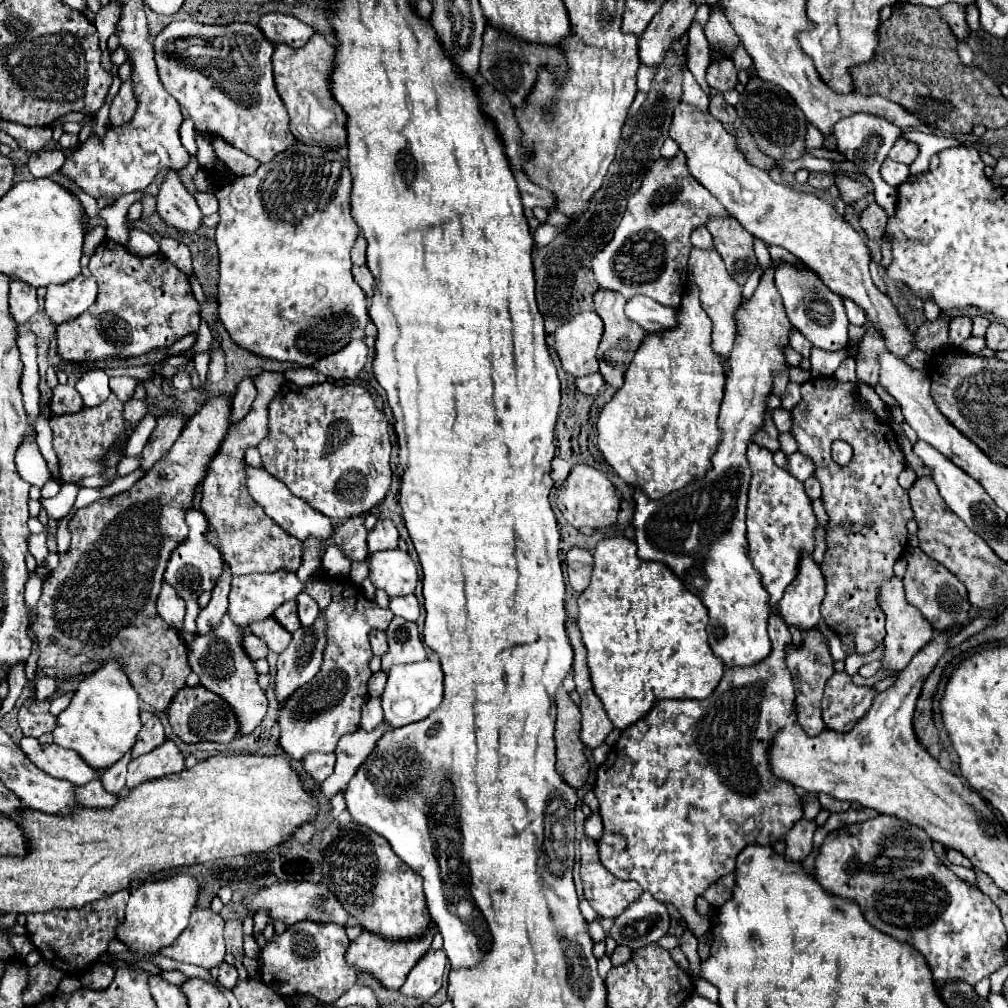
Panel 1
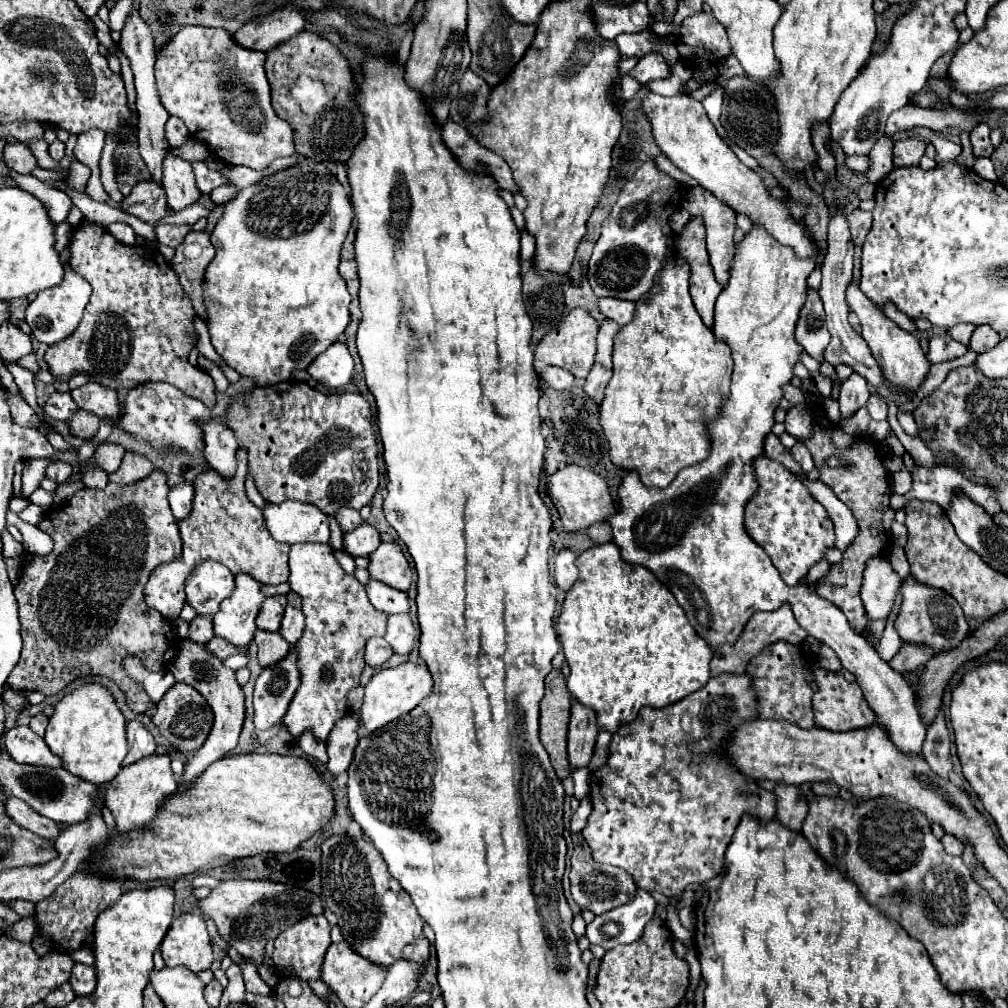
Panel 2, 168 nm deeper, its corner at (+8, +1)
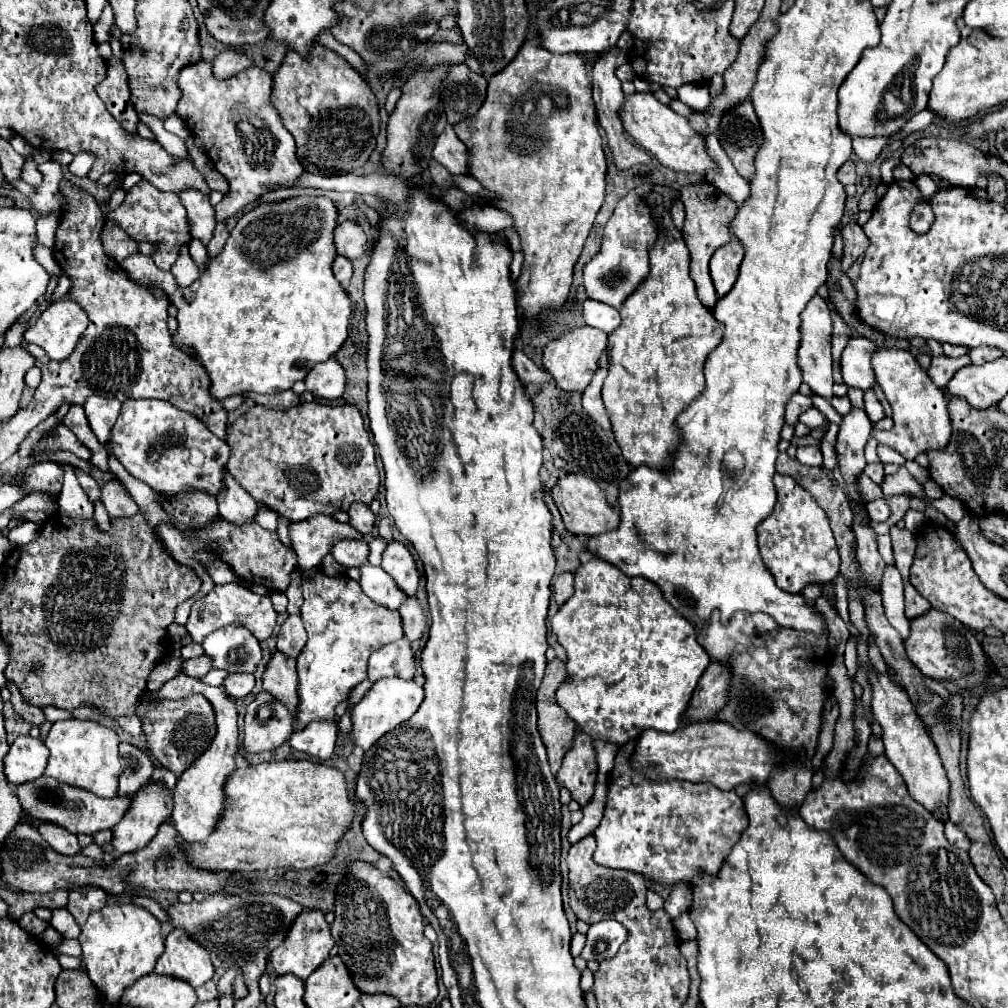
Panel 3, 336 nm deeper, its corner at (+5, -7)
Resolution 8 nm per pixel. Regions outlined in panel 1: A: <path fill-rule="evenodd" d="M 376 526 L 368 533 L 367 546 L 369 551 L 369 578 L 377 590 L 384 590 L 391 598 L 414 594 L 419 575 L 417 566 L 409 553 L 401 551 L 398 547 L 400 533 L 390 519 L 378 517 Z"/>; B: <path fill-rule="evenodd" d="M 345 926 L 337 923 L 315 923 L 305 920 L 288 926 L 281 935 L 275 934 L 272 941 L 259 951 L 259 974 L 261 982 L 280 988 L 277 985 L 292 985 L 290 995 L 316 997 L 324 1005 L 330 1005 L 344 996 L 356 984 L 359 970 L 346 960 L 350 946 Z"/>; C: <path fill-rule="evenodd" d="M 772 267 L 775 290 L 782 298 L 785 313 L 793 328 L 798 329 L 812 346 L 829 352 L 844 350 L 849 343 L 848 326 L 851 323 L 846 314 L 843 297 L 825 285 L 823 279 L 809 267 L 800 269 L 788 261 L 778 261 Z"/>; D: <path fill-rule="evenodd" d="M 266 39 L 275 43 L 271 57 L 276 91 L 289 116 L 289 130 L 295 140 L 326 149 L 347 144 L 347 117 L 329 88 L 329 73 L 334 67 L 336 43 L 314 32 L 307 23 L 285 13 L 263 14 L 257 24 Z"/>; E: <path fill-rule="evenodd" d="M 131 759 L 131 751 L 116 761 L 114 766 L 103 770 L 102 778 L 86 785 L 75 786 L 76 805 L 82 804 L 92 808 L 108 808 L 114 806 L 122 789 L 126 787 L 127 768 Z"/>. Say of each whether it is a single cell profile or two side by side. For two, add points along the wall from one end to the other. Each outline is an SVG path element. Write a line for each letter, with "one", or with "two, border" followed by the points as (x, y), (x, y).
A: two, border (396, 548), (376, 550), (369, 554)
B: one
C: one
D: two, border (315, 33), (302, 46), (293, 47), (284, 42), (275, 44)
E: two, border (98, 780), (106, 791), (111, 792), (117, 797)

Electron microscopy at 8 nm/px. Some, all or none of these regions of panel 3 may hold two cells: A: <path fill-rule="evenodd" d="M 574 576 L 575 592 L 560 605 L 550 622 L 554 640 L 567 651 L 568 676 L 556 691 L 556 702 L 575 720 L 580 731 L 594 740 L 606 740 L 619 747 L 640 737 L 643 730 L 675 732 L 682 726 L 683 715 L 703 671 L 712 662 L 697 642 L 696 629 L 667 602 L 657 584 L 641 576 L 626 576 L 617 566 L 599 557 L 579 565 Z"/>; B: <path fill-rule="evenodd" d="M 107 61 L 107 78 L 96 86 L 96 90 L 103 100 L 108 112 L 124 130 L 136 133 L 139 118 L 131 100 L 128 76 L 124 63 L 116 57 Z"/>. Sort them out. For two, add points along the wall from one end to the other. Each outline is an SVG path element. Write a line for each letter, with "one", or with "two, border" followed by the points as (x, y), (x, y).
A: one
B: one

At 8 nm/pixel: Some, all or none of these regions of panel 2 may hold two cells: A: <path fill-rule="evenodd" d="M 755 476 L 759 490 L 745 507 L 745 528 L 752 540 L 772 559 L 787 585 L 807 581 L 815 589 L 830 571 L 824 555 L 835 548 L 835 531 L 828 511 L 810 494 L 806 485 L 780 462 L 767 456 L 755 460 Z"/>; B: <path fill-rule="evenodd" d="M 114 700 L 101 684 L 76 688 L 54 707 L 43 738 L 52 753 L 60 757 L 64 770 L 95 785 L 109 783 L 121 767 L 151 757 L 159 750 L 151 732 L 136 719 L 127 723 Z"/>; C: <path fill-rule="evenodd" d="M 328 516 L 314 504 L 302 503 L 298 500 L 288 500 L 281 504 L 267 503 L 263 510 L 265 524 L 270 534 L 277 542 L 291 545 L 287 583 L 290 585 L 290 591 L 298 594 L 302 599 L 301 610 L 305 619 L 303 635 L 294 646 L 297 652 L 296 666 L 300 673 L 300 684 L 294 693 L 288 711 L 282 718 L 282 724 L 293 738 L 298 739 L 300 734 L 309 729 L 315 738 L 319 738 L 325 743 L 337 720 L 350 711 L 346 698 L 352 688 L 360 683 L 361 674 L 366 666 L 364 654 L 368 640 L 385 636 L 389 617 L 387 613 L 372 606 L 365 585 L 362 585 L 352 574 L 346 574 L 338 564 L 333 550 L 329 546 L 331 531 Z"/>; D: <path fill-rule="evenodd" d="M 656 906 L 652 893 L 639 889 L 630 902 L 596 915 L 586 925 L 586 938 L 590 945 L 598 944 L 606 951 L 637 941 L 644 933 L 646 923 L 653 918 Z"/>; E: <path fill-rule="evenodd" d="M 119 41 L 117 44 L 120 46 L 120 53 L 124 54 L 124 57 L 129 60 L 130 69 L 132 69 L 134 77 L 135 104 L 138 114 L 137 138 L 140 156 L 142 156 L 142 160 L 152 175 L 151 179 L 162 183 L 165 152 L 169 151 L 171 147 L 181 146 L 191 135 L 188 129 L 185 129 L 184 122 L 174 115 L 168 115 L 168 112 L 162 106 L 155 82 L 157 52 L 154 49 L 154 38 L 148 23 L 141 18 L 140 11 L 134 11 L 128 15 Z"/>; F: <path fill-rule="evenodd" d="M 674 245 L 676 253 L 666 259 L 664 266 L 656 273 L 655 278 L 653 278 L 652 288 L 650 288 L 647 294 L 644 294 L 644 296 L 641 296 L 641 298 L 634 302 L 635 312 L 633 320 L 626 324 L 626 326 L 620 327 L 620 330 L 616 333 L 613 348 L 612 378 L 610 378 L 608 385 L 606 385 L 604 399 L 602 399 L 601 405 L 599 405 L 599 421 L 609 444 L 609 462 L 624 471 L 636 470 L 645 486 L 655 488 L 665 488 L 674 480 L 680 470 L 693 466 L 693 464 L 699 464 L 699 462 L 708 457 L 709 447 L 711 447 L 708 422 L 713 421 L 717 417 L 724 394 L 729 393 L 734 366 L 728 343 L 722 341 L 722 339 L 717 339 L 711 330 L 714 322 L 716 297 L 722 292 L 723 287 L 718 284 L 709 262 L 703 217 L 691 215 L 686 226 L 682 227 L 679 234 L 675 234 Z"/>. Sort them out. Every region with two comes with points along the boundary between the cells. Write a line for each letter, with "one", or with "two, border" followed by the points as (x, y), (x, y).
A: two, border (824, 561), (820, 560), (815, 563), (805, 573), (804, 579)
B: two, border (127, 723), (125, 726), (127, 752), (121, 761), (121, 766)
C: two, border (328, 544), (299, 542), (291, 545)
D: one
E: two, border (169, 115), (164, 125), (164, 136), (170, 147)
F: two, border (676, 253), (687, 261), (689, 267), (688, 292), (691, 302), (701, 319), (710, 329)

